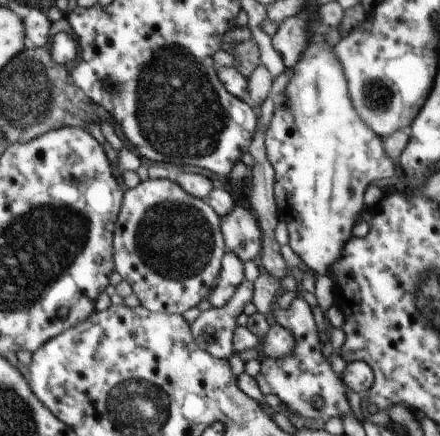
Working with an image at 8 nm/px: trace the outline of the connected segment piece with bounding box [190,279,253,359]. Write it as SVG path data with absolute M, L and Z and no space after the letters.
M244 279L226 306L202 311L190 325L196 344L214 358L229 359L235 352L233 336L237 327L236 318L244 312L244 306L252 298L253 283Z

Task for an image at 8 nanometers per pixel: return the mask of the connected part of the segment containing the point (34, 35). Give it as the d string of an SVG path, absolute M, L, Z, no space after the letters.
M14 4L13 9L24 22L24 32L28 46L45 46L50 38L51 21L47 14L38 10L38 8L31 8L27 4Z

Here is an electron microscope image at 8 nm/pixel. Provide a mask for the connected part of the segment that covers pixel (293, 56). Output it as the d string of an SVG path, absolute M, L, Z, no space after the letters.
M298 14L283 20L271 39L274 50L280 54L285 66L296 68L298 58L310 40L306 18Z

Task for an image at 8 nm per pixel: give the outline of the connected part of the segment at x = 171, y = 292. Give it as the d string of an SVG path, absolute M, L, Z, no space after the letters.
M173 177L146 179L125 191L113 236L115 271L130 284L141 305L150 312L184 314L206 300L218 282L222 257L226 254L220 216L205 199L184 192Z

